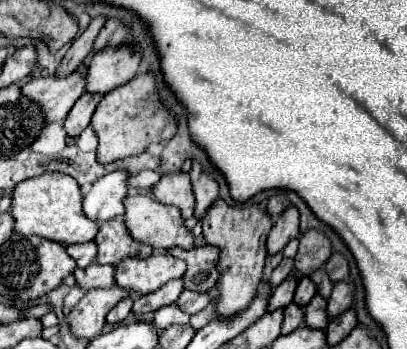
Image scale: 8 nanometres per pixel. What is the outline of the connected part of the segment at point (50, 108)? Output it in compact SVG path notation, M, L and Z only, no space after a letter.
M80 73L62 79L48 75L44 79L30 79L22 87L22 93L40 107L44 125L50 125L68 115L76 99L84 93L84 83L86 79Z

